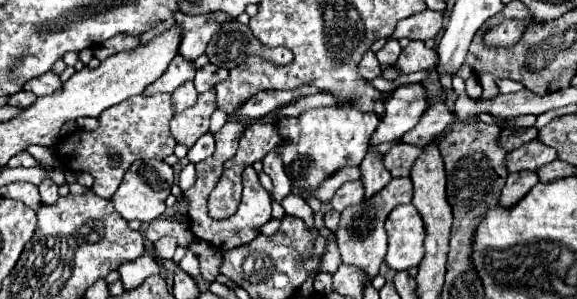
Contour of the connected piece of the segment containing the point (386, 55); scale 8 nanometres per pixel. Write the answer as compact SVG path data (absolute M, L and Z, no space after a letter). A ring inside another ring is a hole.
M388 39L386 45L380 51L376 51L376 59L380 61L382 67L390 67L390 65L396 63L400 51L402 51L402 47L398 45L398 41L396 39Z

